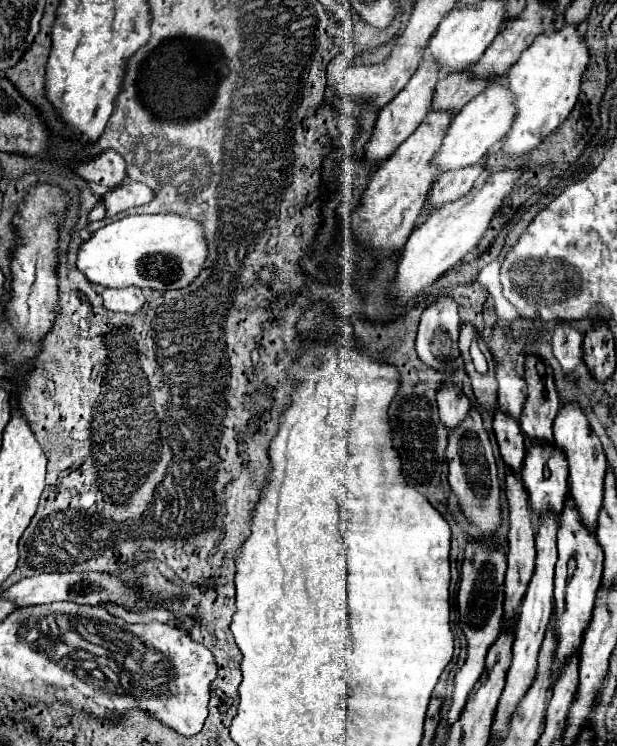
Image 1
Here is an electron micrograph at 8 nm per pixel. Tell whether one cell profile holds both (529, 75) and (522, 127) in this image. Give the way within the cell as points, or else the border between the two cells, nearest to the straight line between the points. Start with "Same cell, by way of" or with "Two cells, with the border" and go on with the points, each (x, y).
Same cell, by way of (537, 101)

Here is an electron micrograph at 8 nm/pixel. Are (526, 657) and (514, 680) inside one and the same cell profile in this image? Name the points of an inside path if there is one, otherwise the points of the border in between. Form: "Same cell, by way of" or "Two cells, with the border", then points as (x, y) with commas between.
Same cell, by way of (524, 669)

